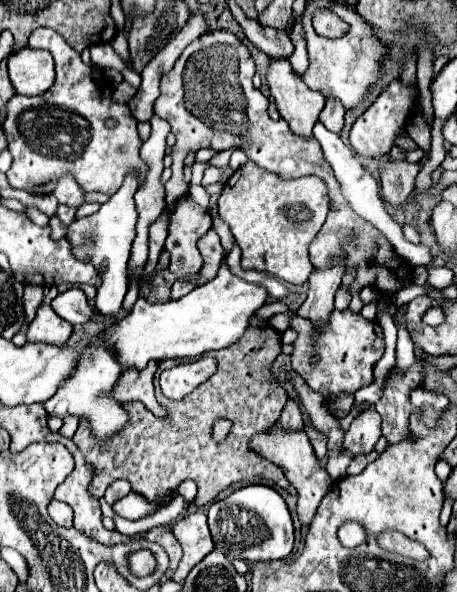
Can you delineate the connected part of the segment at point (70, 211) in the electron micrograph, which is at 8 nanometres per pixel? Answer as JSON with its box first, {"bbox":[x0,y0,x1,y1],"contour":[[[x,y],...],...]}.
{"bbox":[56,206,76,226],"contour":[[[58,206],[58,212],[56,212],[56,216],[60,218],[60,222],[64,224],[64,226],[70,226],[72,222],[74,222],[74,214],[76,214],[76,206]]]}

